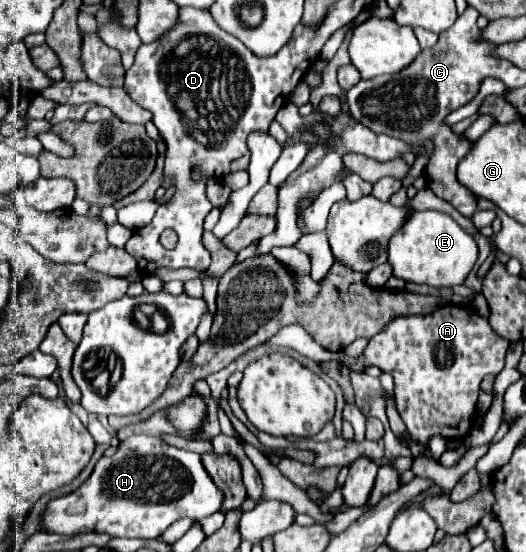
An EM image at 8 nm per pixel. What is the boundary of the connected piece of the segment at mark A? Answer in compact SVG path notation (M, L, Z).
M444 305L432 315L402 317L390 323L376 339L370 339L360 357L348 357L344 351L328 351L314 339L304 335L304 329L284 327L284 331L266 341L274 347L292 347L298 353L314 361L340 361L352 371L366 371L368 367L380 367L394 377L396 407L402 421L408 427L412 439L422 445L432 435L446 439L464 439L472 429L476 415L476 399L480 381L484 375L498 375L504 369L504 359L510 343L496 335L488 319L480 317L472 307Z

